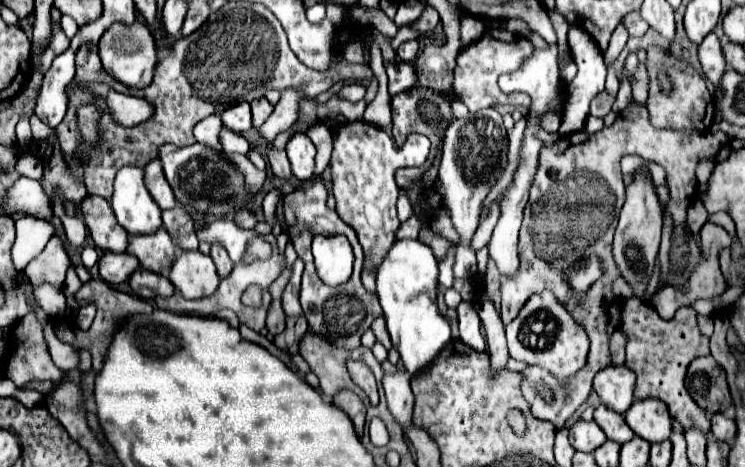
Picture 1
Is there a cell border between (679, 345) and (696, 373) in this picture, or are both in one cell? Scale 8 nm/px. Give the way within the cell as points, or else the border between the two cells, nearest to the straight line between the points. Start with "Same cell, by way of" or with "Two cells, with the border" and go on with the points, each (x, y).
Two cells, with the border (710, 355), (695, 358), (689, 364), (685, 378), (687, 392), (689, 392), (697, 406), (704, 410), (710, 419)

